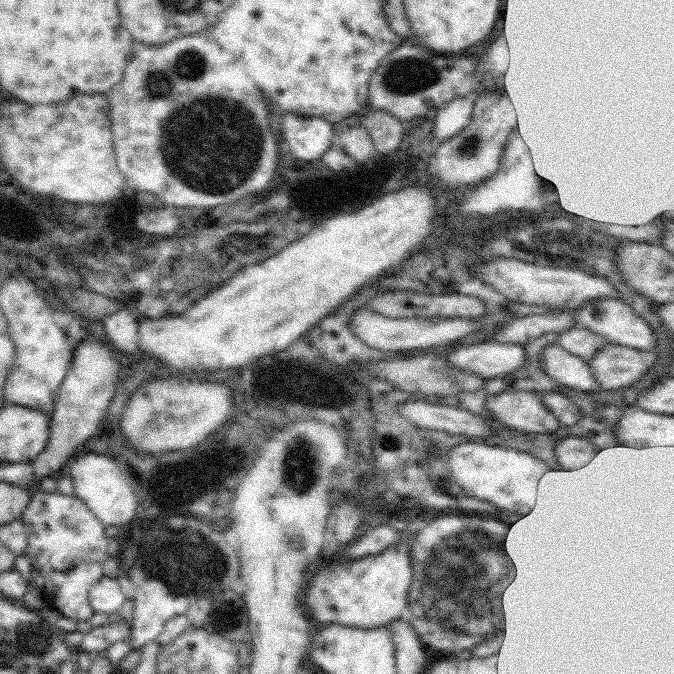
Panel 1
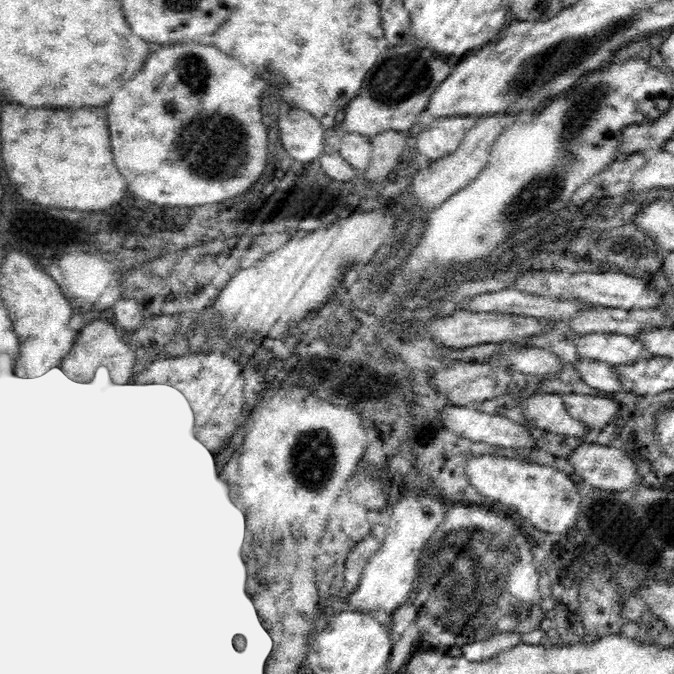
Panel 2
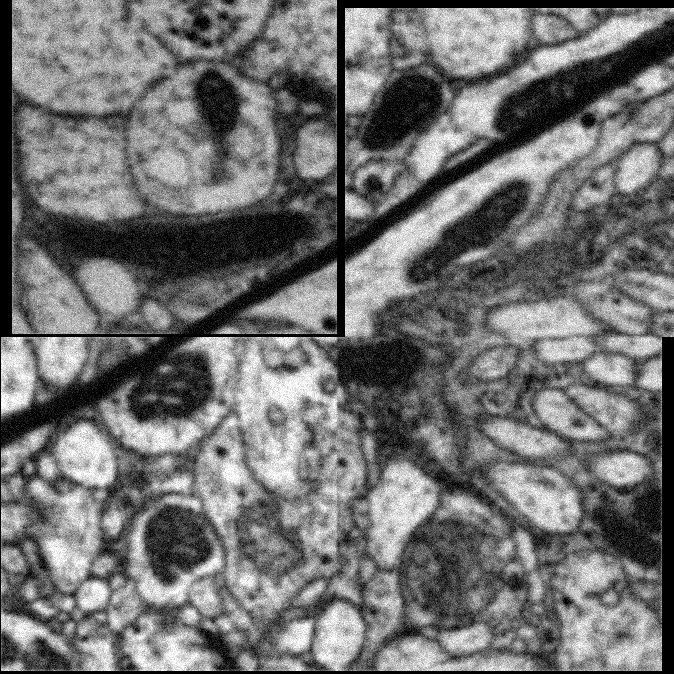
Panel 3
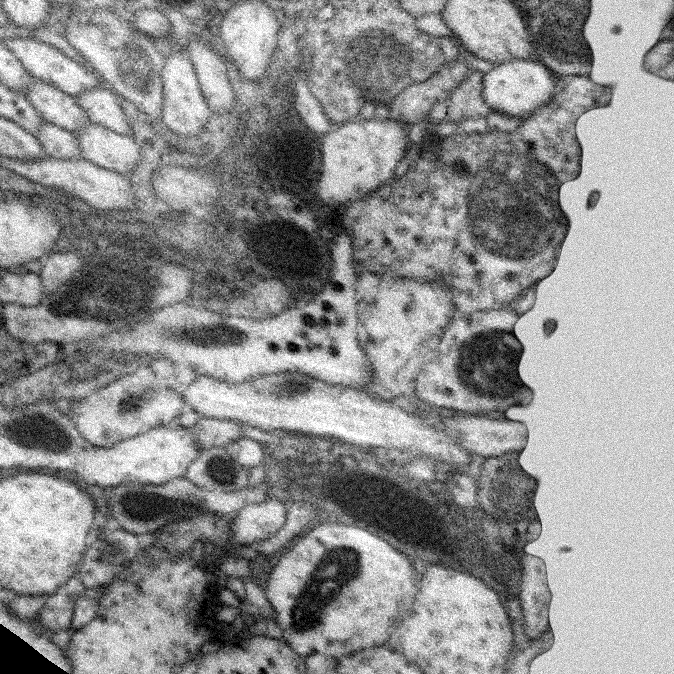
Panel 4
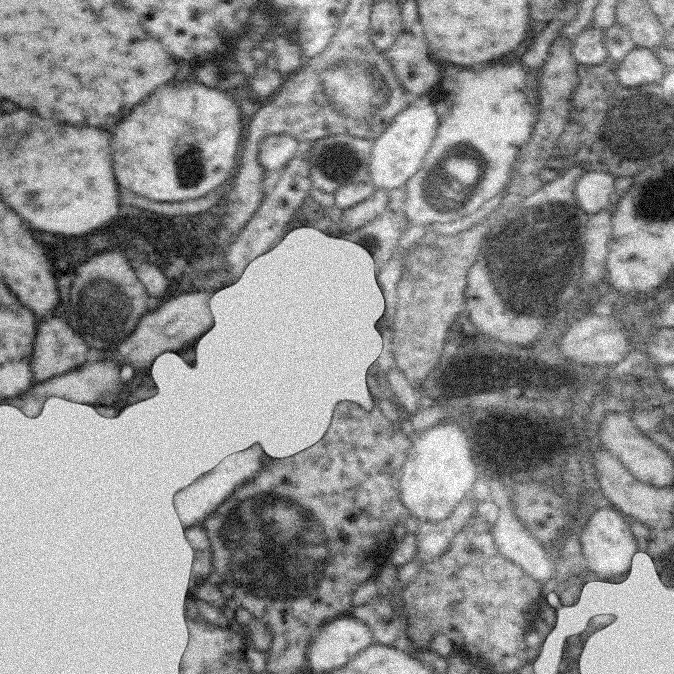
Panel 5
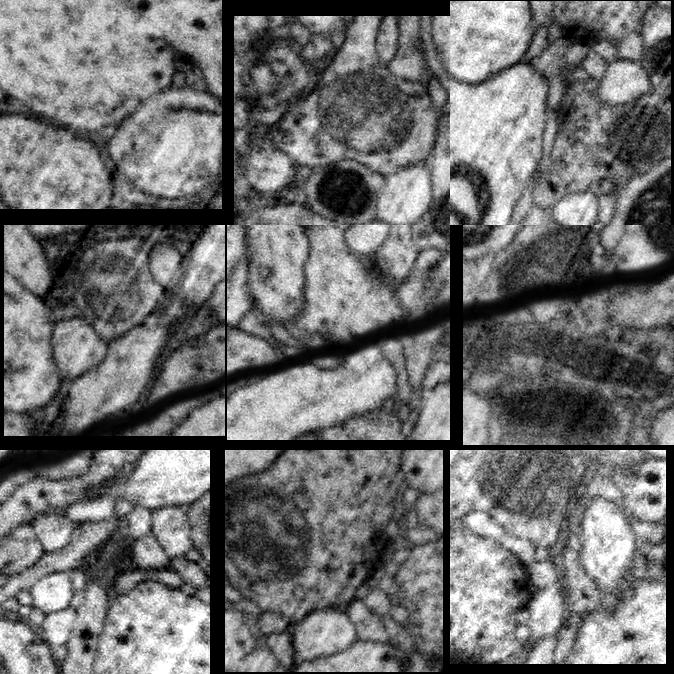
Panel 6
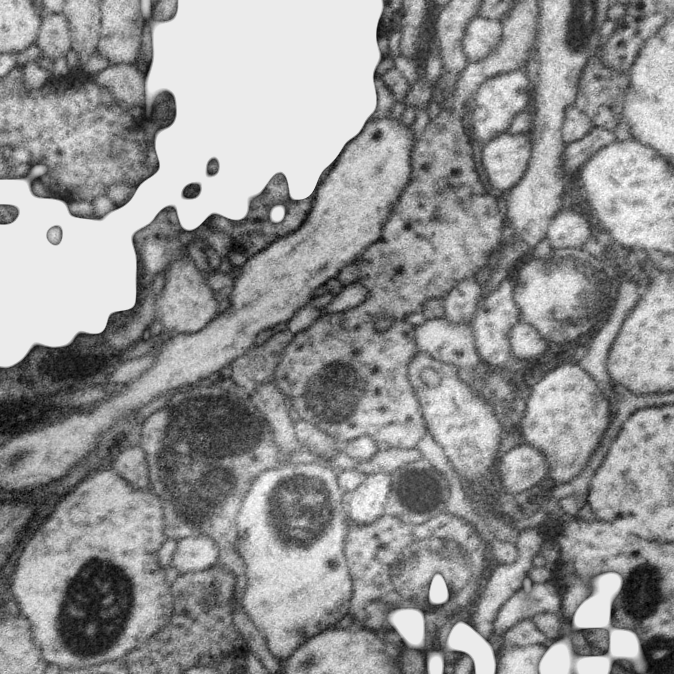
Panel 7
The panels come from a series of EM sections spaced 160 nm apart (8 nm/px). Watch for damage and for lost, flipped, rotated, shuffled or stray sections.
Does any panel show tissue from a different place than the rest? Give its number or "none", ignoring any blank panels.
none

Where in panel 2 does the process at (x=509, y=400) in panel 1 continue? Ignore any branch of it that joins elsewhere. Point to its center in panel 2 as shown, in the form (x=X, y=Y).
(x=546, y=411)

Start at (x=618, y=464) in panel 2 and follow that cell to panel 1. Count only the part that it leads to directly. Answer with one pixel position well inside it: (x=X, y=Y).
(x=578, y=457)

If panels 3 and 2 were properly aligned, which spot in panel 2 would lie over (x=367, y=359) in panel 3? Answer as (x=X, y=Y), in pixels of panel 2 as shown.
(x=387, y=375)

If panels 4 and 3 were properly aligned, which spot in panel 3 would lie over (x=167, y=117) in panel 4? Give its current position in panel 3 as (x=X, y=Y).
(x=589, y=401)

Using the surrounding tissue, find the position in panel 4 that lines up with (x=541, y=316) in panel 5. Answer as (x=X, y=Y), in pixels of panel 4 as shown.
(x=161, y=231)

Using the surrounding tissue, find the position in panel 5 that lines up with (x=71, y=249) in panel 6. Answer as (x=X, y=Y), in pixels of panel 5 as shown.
(x=64, y=252)

